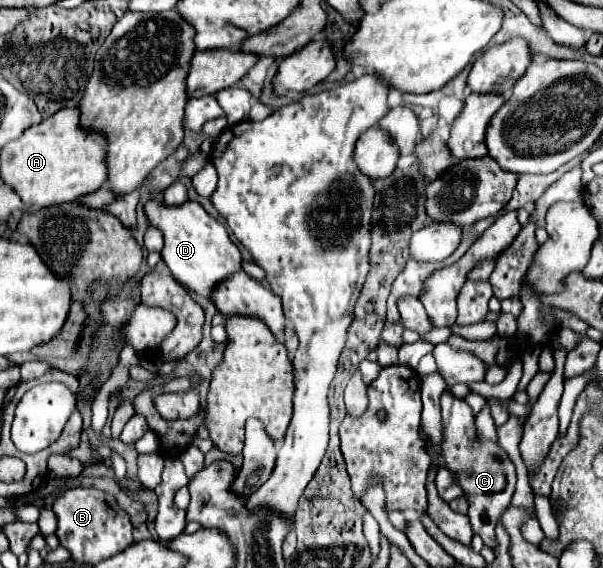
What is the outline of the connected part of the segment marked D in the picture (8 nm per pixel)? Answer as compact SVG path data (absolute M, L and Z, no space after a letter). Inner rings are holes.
M148 200L146 216L152 226L164 232L162 258L166 266L182 286L196 292L198 296L210 300L220 282L242 270L242 254L238 246L232 244L226 228L208 216L198 202L188 200L178 208L166 208L162 202Z

